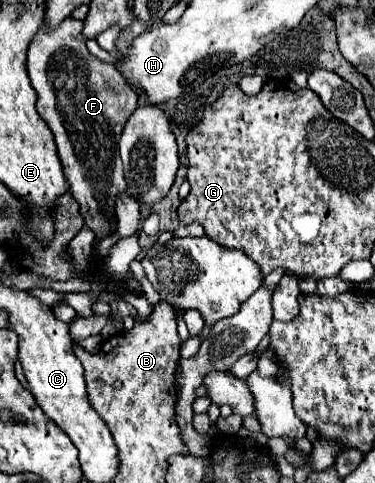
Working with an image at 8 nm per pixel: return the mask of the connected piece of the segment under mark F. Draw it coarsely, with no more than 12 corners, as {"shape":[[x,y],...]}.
{"shape":[[82,21],[28,47],[36,109],[86,227],[126,191],[118,139],[138,93]]}

